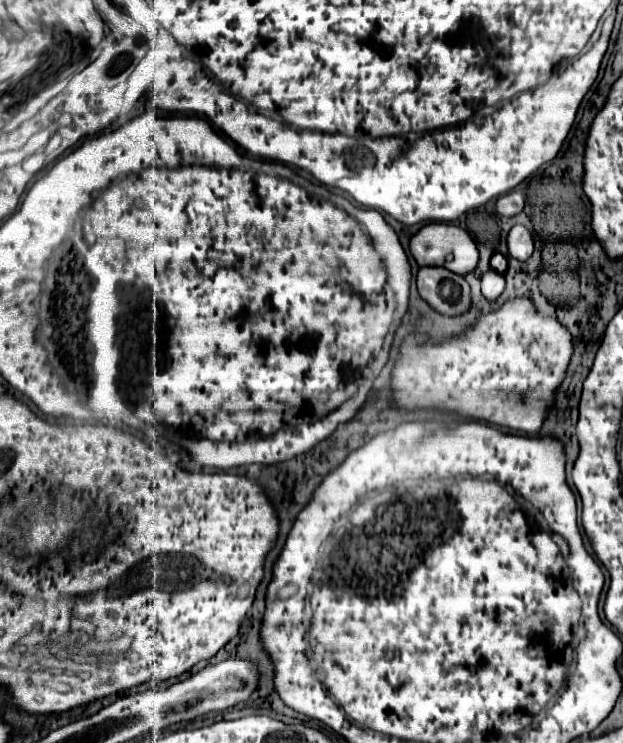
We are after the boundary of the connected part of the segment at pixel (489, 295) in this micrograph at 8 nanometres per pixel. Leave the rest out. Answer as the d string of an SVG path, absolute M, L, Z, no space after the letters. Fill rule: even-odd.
M489 270L485 276L483 276L483 282L481 282L481 290L483 290L483 296L489 300L489 302L495 302L501 292L505 290L505 278L493 270Z

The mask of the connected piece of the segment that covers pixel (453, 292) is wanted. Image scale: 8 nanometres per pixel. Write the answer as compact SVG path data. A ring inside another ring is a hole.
M427 266L417 274L419 296L443 316L461 316L471 308L471 290L463 276Z

